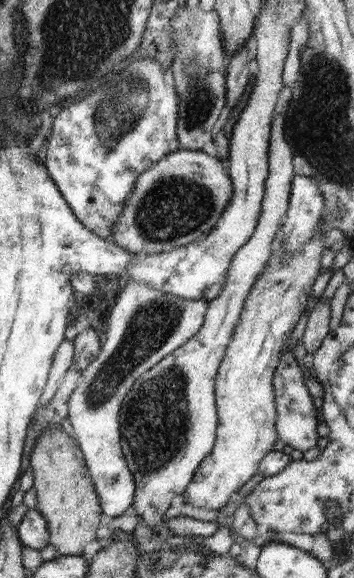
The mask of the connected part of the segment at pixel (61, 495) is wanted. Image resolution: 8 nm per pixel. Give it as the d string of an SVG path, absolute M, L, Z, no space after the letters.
M51 425L37 437L37 444L30 455L30 466L33 469L34 486L37 494L36 508L47 523L49 529L49 544L57 550L57 555L83 555L85 546L97 540L95 535L101 515L103 515L99 496L89 475L85 458L75 439L71 438L60 425Z

